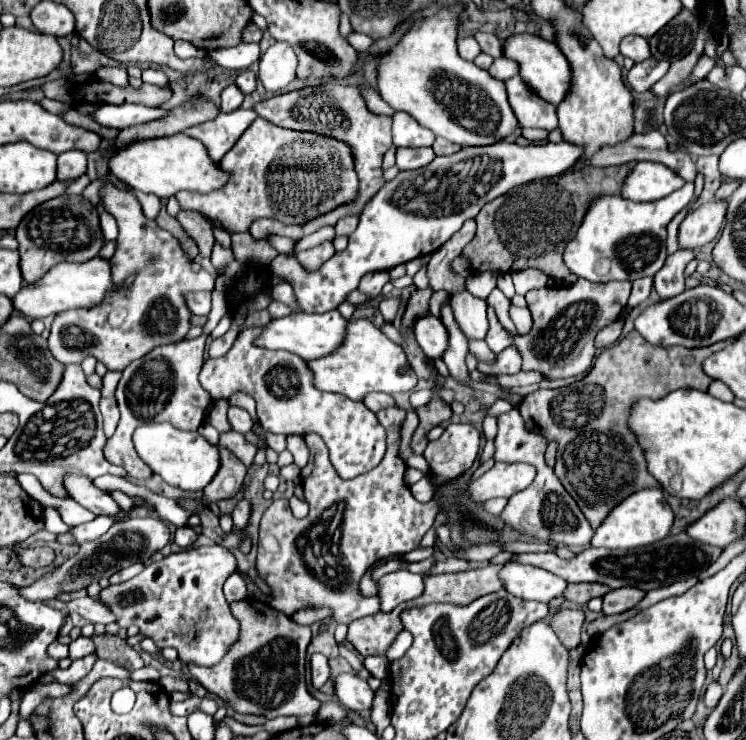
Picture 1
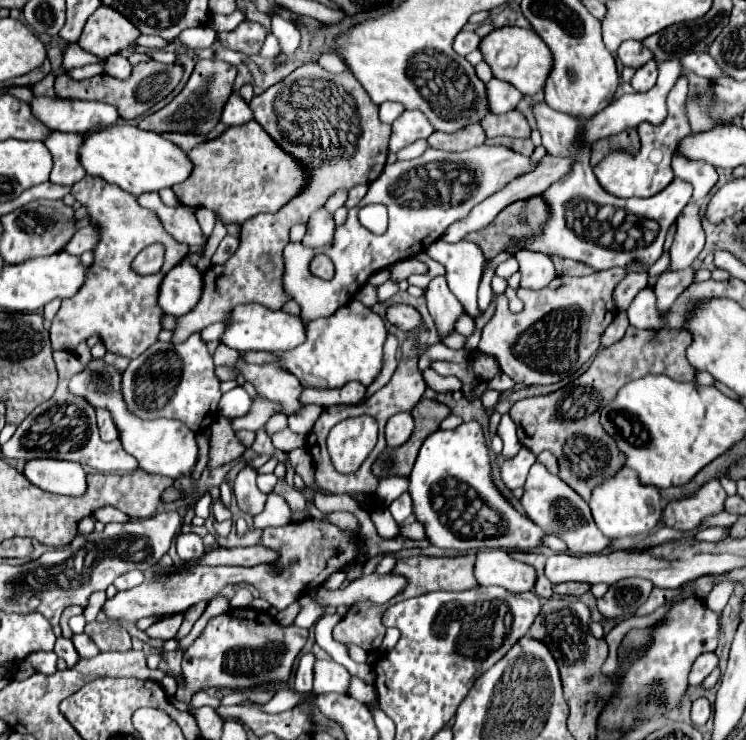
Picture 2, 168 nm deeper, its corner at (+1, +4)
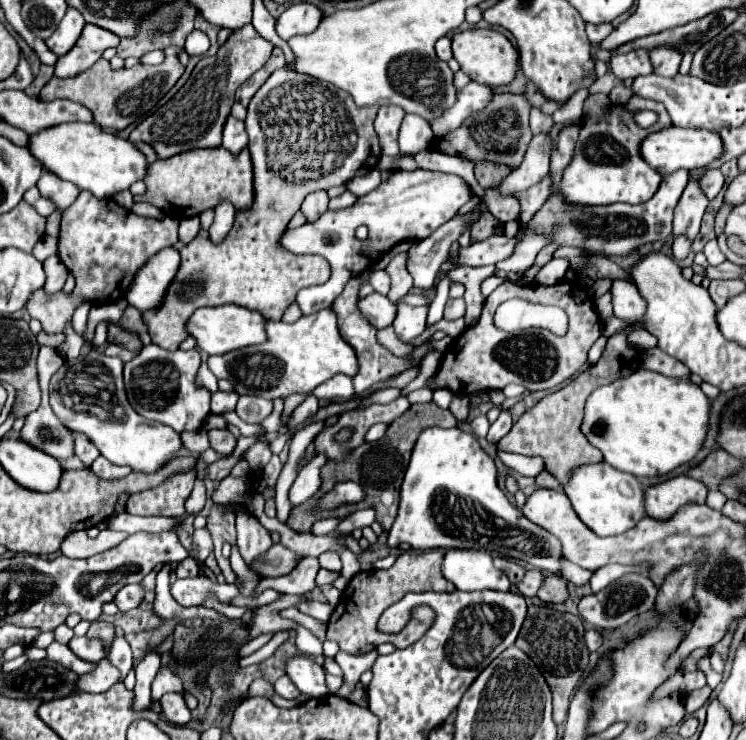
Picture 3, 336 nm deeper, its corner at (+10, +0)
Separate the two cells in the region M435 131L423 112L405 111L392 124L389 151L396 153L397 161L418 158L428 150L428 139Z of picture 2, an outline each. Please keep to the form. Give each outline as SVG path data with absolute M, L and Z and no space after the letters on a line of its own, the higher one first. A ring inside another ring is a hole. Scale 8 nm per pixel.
M405 111L392 124L389 151L396 153L417 140L429 139L435 131L423 112Z
M428 139L417 140L396 152L397 161L413 160L423 155L426 150L428 150Z

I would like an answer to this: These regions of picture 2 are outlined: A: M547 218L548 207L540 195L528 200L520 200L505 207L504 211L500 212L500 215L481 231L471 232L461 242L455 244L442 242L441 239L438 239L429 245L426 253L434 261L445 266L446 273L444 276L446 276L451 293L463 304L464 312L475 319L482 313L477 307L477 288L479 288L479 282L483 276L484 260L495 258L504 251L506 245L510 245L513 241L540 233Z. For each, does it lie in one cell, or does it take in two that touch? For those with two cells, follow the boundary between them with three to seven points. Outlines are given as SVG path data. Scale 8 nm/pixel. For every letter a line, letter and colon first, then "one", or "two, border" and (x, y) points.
A: two, border (464, 239), (472, 241), (482, 251), (485, 258)

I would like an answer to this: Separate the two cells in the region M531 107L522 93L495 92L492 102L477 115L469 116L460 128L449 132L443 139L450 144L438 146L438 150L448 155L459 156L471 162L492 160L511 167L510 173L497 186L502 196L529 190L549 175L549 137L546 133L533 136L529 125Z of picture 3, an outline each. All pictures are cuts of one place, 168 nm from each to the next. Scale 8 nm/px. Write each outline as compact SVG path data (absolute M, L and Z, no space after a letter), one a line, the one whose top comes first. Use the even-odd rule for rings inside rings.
M495 92L492 102L482 112L469 116L460 128L449 132L442 142L450 140L450 144L442 144L438 150L471 162L492 160L506 164L512 170L518 168L533 137L529 125L530 110L530 104L522 93Z
M546 133L533 136L518 168L508 173L497 186L502 196L529 190L549 175L549 137Z

